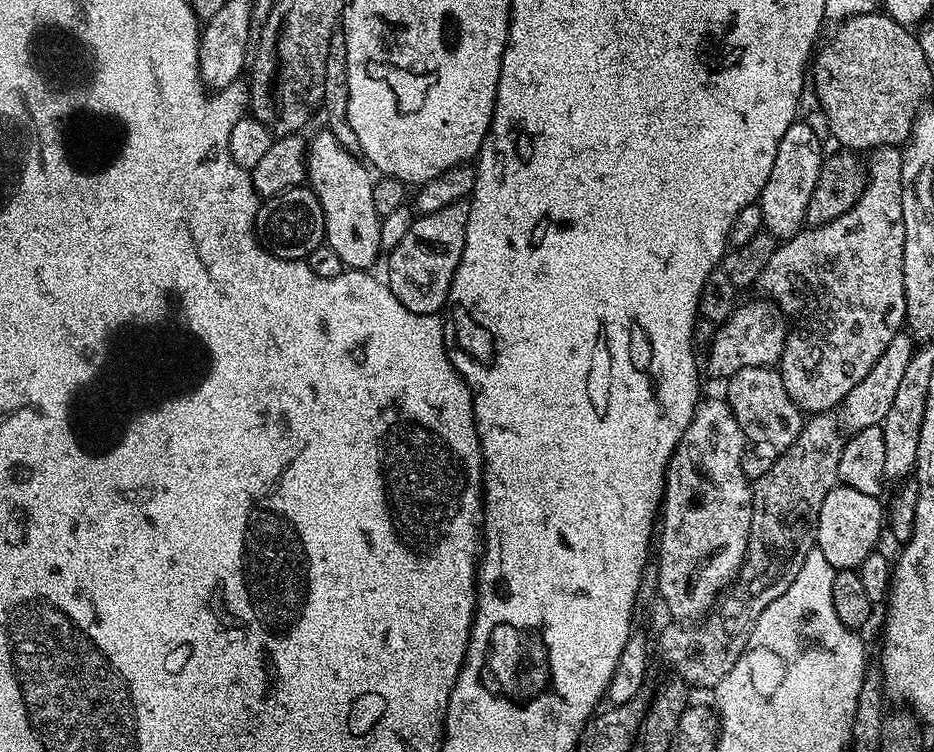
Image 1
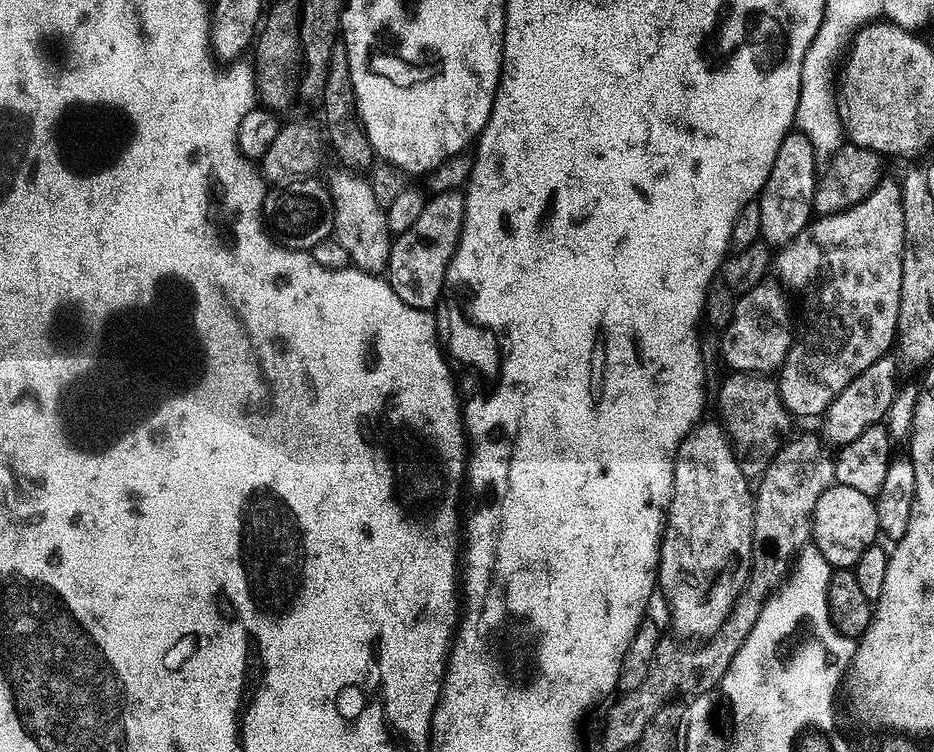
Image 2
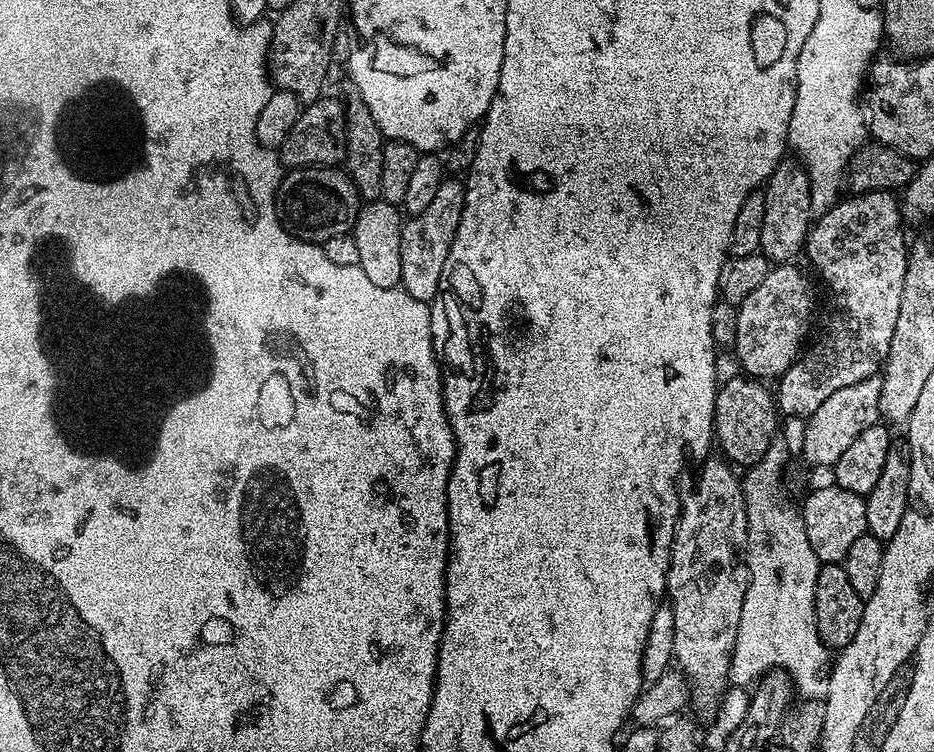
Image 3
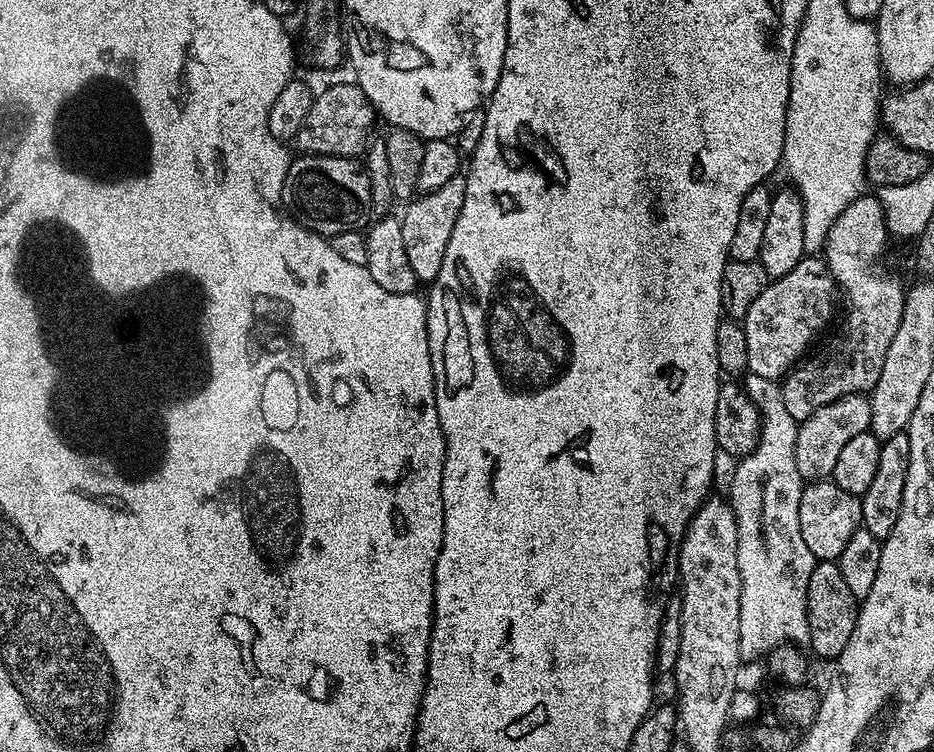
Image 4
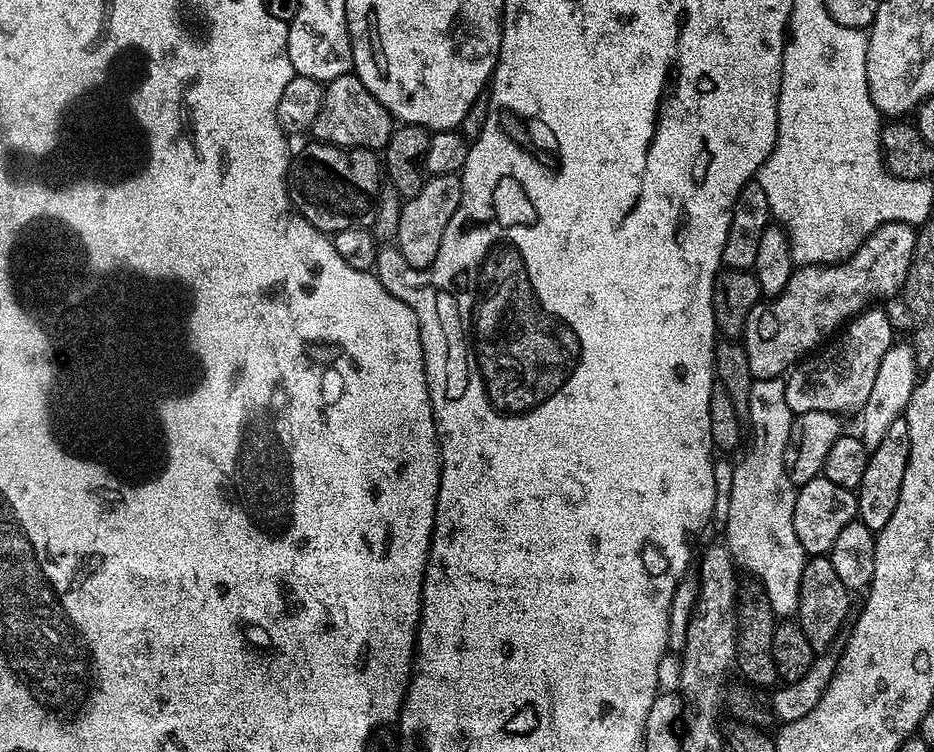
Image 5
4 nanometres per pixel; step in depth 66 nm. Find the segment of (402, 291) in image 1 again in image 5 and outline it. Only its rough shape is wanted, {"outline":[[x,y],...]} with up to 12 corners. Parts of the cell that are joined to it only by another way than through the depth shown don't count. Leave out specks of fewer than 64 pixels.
{"outline":[[457,174],[428,176],[400,205],[395,247],[415,268],[438,258],[462,198]]}

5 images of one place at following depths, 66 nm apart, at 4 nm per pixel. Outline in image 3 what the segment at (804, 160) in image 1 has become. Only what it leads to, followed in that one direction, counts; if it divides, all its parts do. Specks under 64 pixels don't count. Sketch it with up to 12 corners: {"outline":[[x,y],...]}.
{"outline":[[781,160],[763,189],[760,252],[801,255],[814,223],[803,163]]}

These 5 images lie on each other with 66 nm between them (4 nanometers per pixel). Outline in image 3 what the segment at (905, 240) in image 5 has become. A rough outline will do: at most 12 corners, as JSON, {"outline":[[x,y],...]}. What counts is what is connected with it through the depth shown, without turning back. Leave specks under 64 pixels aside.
{"outline":[[792,262],[737,307],[734,353],[775,381],[798,359],[816,296]]}

